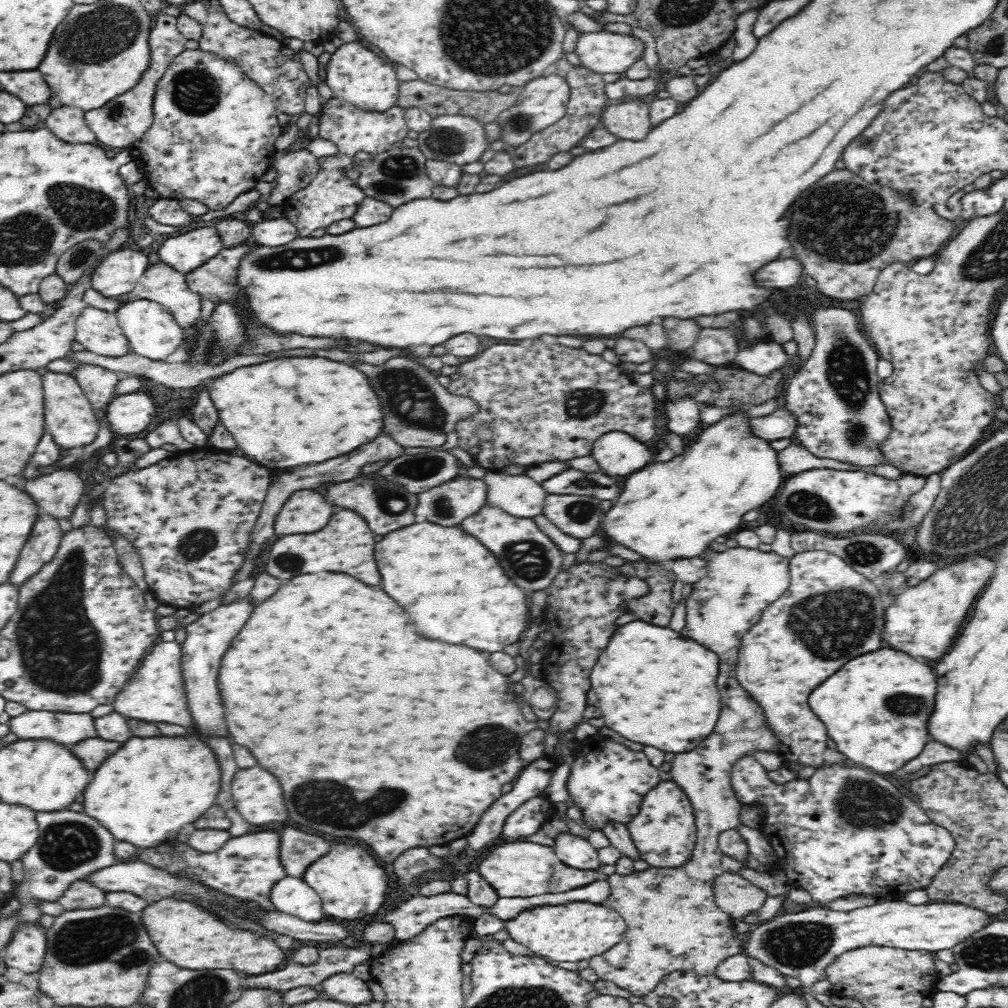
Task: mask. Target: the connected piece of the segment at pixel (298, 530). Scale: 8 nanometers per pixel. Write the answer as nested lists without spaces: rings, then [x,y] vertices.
[[[314,490],[294,492],[276,516],[276,534],[310,534],[326,526],[332,516],[332,504]]]

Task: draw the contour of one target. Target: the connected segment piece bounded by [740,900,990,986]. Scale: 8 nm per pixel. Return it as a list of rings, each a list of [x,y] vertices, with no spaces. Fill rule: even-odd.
[[[883,900],[848,912],[813,903],[800,911],[758,922],[740,940],[741,950],[746,956],[776,968],[784,976],[799,978],[803,986],[811,986],[826,979],[827,968],[845,952],[874,945],[936,953],[956,946],[972,932],[984,928],[988,922],[990,913],[962,903],[939,901],[914,905],[905,900]]]

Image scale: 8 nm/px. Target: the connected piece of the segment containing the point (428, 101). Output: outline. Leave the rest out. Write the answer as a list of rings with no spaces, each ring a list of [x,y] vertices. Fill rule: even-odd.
[[[424,80],[399,81],[398,86],[398,100],[396,105],[402,107],[404,110],[410,107],[422,107],[430,116],[442,115],[462,115],[476,117],[484,123],[497,120],[498,115],[516,104],[519,91],[511,91],[507,94],[499,94],[491,91],[459,91],[451,88],[444,88],[435,84],[427,83]]]

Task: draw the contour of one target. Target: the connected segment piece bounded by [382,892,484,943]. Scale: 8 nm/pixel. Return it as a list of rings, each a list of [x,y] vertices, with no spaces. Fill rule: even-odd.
[[[446,892],[424,897],[417,895],[400,903],[382,920],[396,929],[394,943],[412,940],[433,922],[457,914],[478,917],[484,907],[474,904],[466,895]]]

